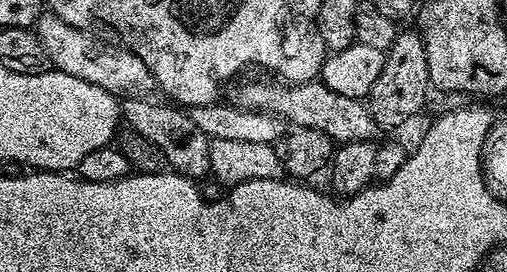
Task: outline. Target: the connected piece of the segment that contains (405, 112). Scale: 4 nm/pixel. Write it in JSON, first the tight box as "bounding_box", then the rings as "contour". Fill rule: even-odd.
{"bounding_box":[364,32,432,130],"contour":[[[399,32],[390,49],[385,50],[384,71],[372,83],[369,93],[364,98],[364,104],[370,110],[372,119],[378,124],[379,130],[394,129],[405,121],[410,121],[426,105],[426,92],[432,89],[428,59],[424,51],[422,38],[417,32]]]}

